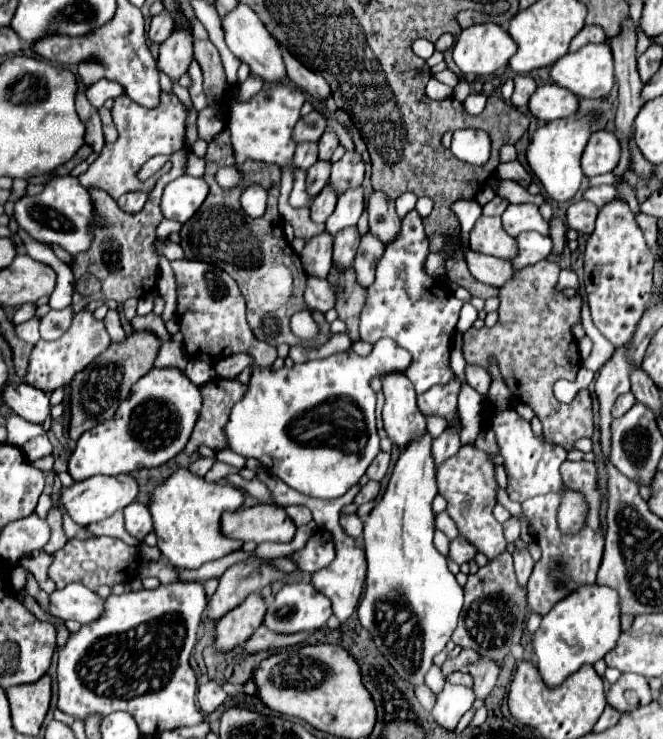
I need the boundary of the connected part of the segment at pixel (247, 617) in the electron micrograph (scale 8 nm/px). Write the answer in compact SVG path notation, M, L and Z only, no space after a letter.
M250 594L240 606L224 614L216 622L216 648L232 650L242 646L248 636L262 624L266 614L266 600L260 594Z

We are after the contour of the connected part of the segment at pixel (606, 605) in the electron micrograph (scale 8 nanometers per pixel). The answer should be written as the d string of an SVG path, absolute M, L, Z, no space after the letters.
M596 584L580 586L580 590L560 600L546 614L546 618L542 618L540 628L532 634L532 648L538 662L536 666L544 684L548 688L556 688L584 664L594 664L604 658L604 654L616 646L620 632L616 590Z

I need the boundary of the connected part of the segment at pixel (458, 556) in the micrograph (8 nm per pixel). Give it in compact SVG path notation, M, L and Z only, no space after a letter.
M458 536L458 538L454 538L454 540L450 542L448 558L450 558L450 560L454 560L456 564L470 562L470 560L474 558L474 554L476 554L476 548L472 548L472 544L470 544L466 538Z

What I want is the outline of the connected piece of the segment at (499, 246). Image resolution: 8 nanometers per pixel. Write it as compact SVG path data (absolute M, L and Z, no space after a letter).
M480 216L470 230L470 246L476 252L510 260L516 256L516 240L502 230L498 216Z

